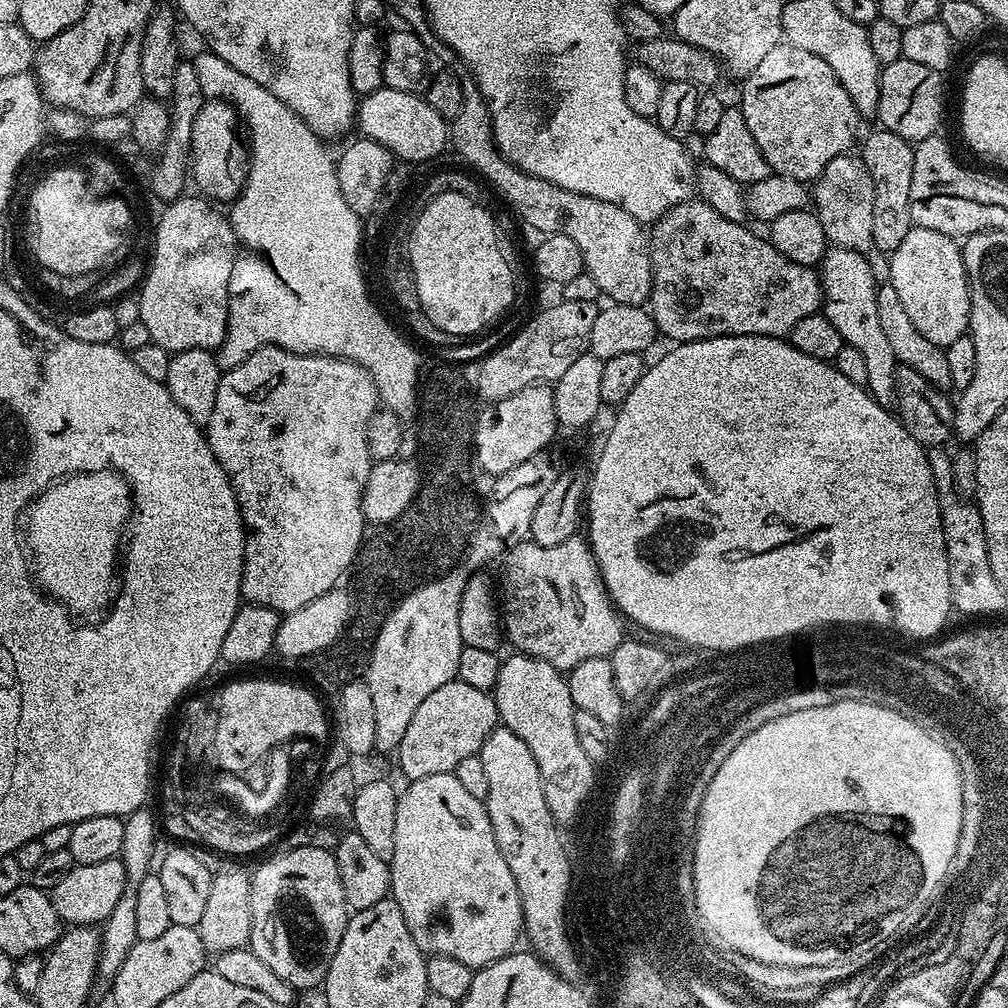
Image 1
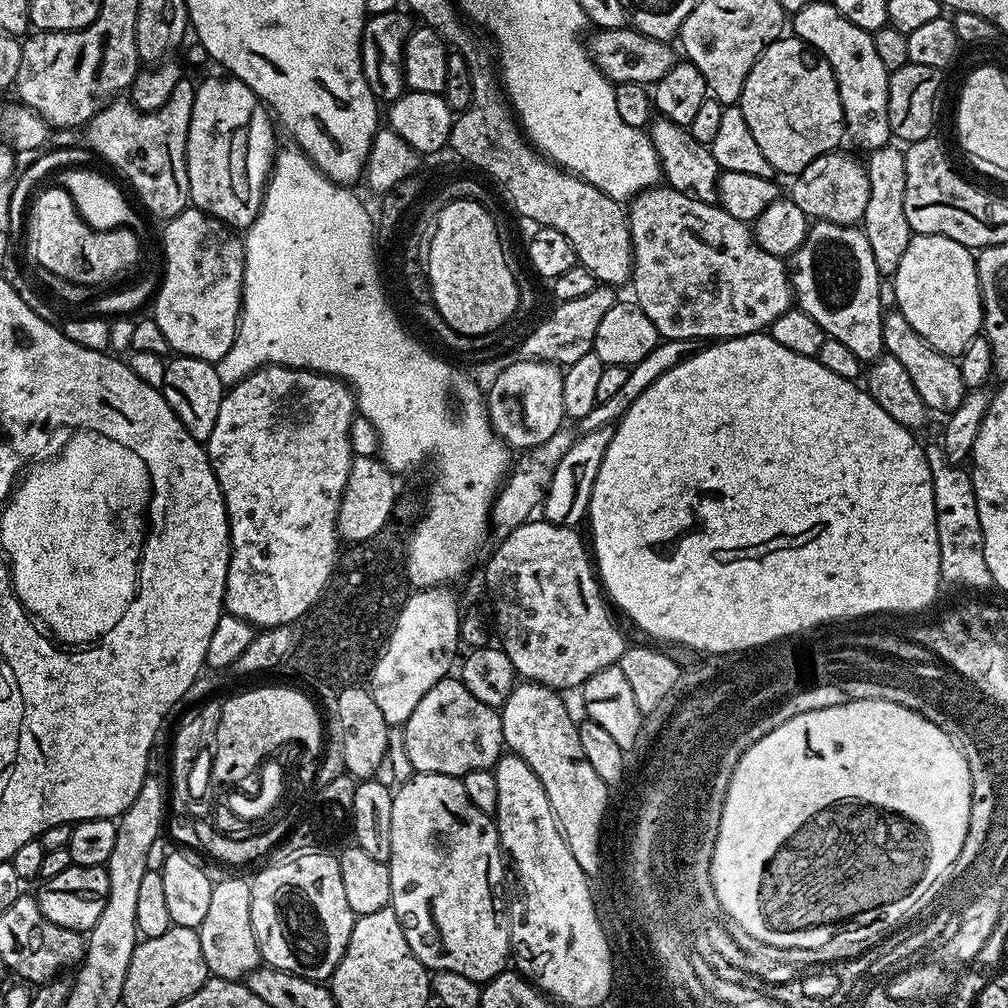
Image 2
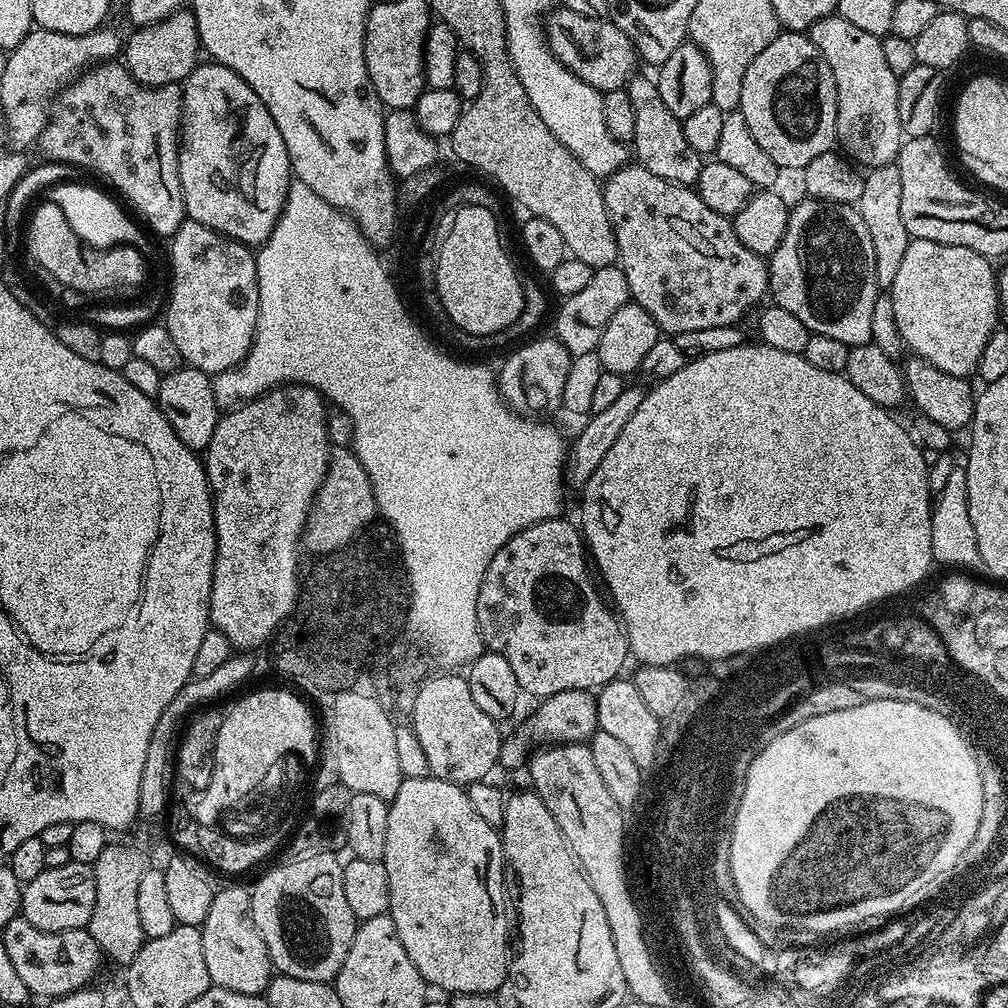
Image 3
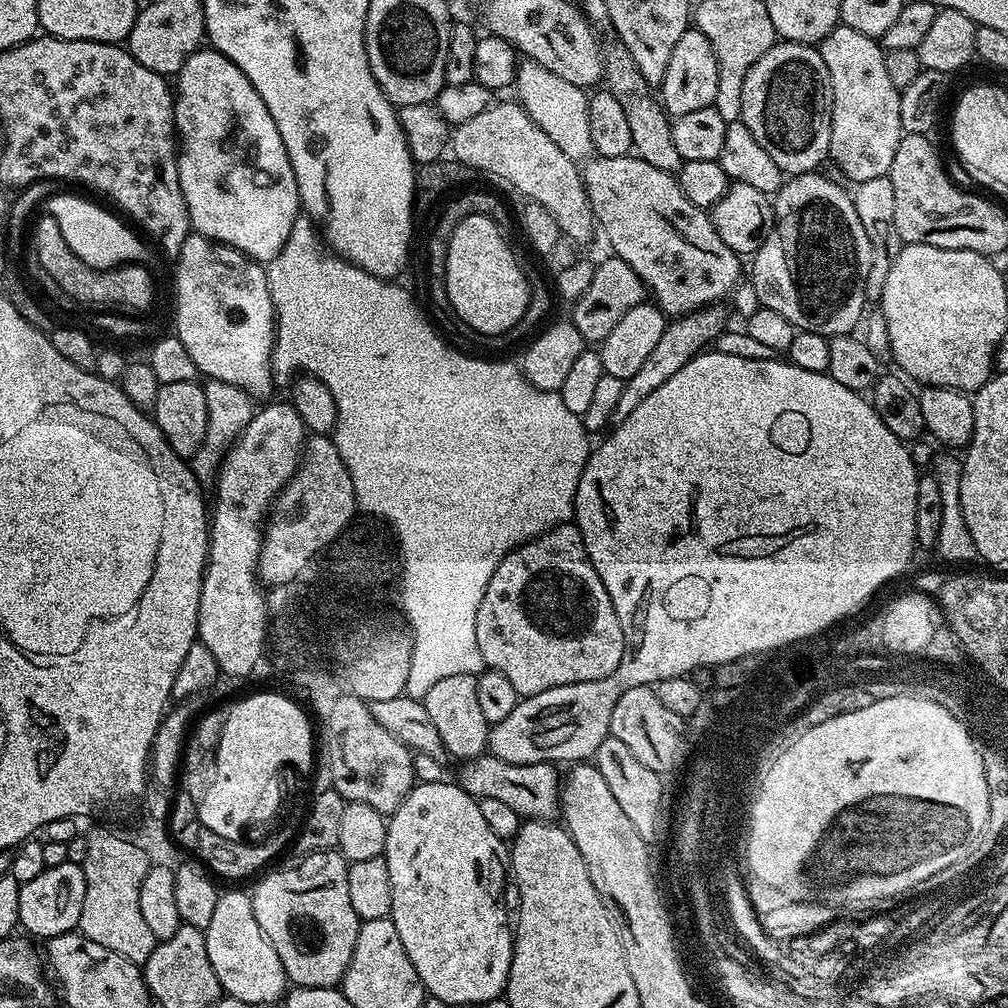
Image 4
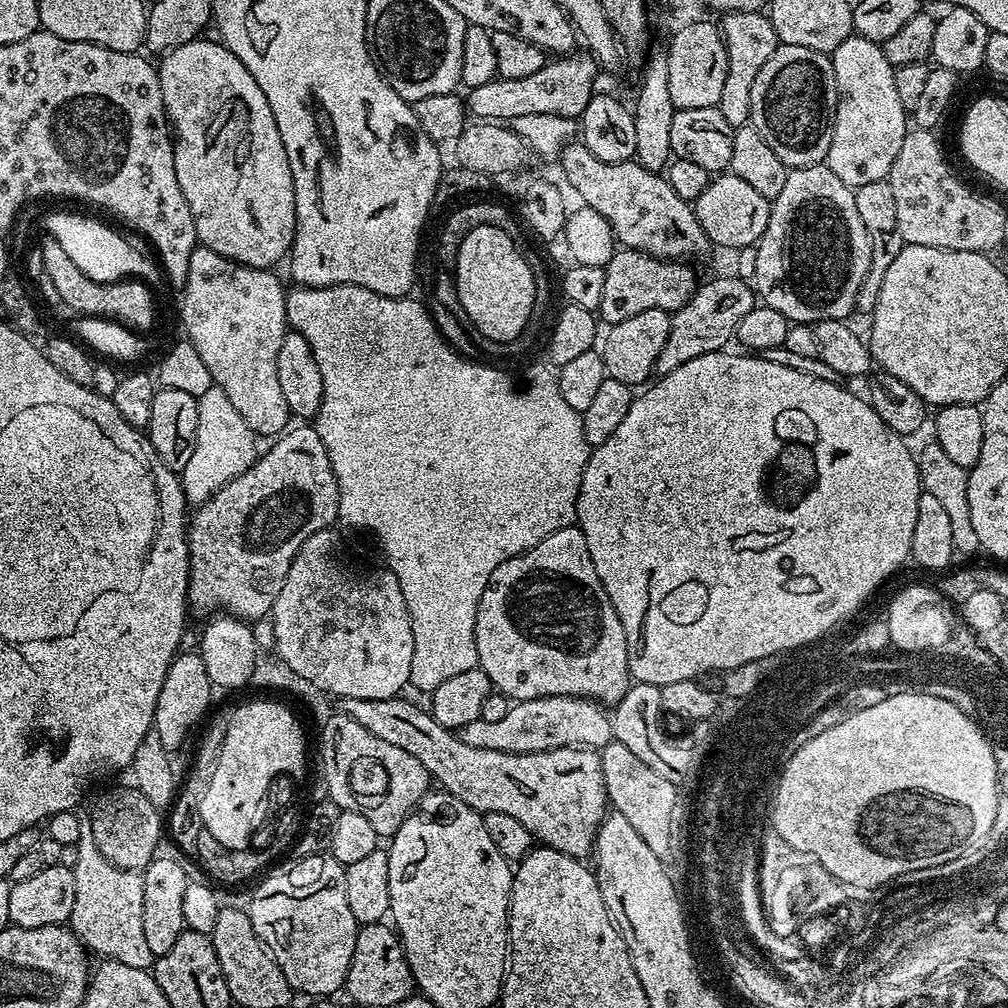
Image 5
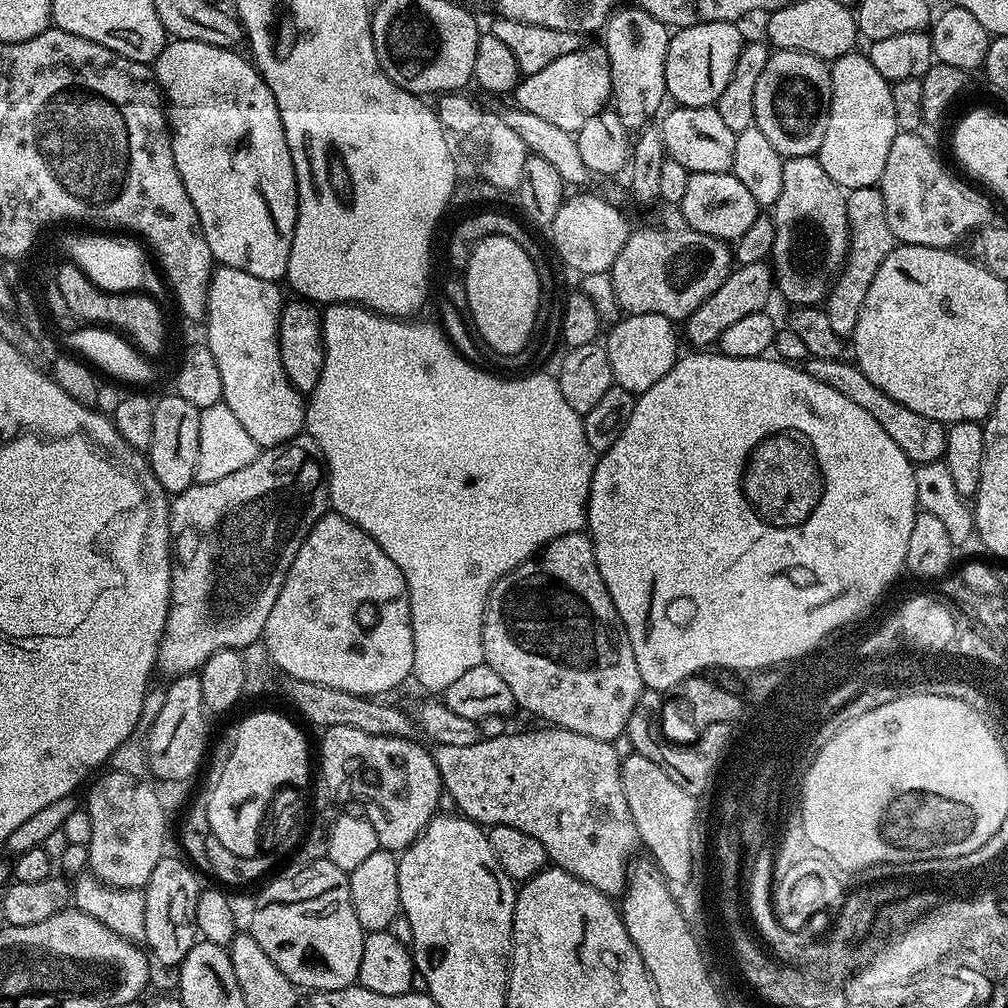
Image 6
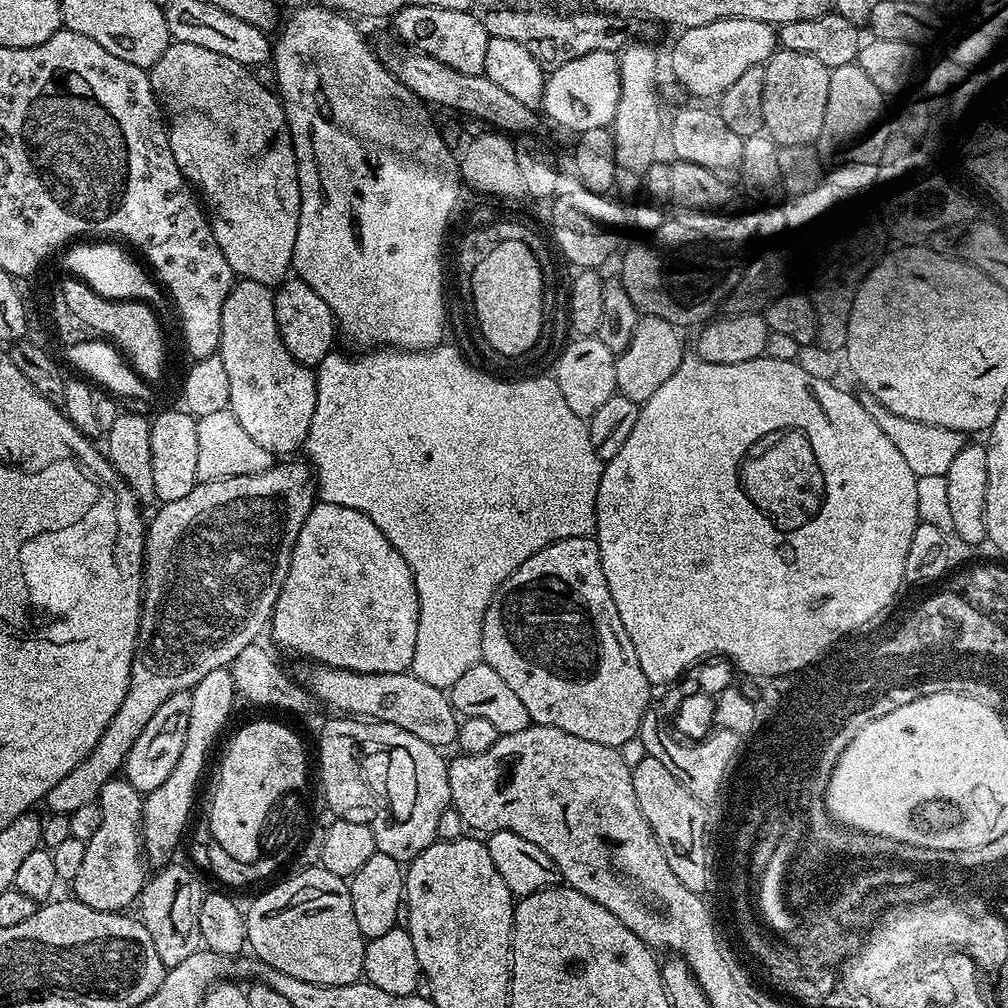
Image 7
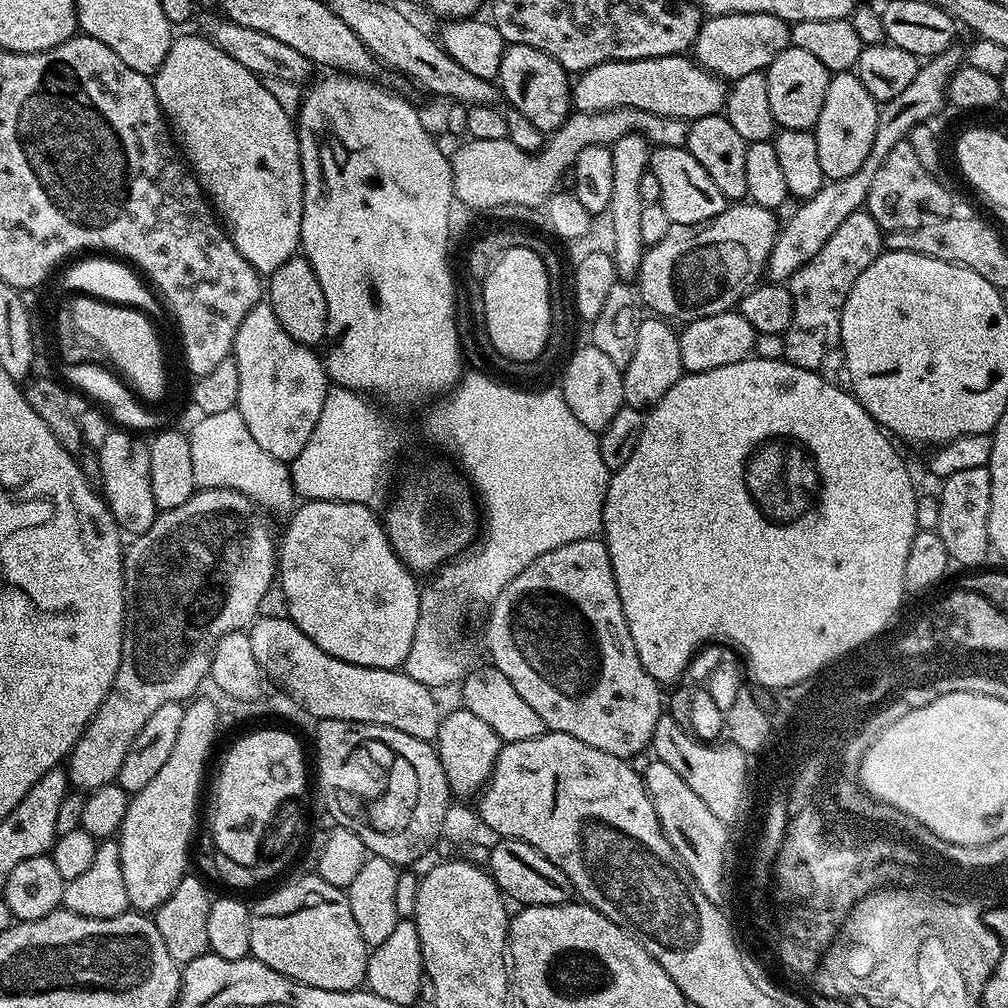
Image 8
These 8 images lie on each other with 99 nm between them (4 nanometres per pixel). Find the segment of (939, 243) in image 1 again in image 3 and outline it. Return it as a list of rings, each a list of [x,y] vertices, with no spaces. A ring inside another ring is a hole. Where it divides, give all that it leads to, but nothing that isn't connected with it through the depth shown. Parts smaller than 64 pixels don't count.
[[[909,239],[906,255],[902,257],[902,266],[890,289],[903,347],[909,353],[930,362],[930,366],[946,370],[946,374],[971,377],[982,358],[982,350],[986,350],[986,342],[996,331],[1000,320],[1000,295],[996,289],[998,272],[995,267],[992,269],[992,264],[989,257],[974,250],[966,250],[966,246]]]

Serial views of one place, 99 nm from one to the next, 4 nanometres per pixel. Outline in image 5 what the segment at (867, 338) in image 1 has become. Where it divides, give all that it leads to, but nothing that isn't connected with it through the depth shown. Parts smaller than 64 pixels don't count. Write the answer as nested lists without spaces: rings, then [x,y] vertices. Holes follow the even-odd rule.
[[[827,163],[815,164],[814,166],[806,166],[805,168],[794,168],[789,171],[786,183],[782,186],[778,198],[771,201],[772,209],[770,210],[770,218],[766,230],[762,234],[759,244],[755,245],[756,252],[756,280],[754,279],[754,291],[762,301],[763,307],[770,310],[778,310],[778,314],[782,314],[789,322],[793,324],[817,324],[818,322],[826,322],[827,320],[847,321],[848,315],[853,315],[856,309],[856,298],[858,290],[862,286],[862,278],[866,278],[866,274],[870,270],[870,246],[868,245],[868,235],[866,234],[866,226],[862,226],[862,214],[858,214],[858,202],[853,189],[846,186],[846,182],[842,182],[842,178],[838,178],[838,174],[834,174],[834,170],[828,168]]]

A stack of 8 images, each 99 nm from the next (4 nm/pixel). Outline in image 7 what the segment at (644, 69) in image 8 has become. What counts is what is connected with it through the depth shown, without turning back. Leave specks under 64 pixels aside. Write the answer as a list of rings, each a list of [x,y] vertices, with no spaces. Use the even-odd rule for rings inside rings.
[[[594,50],[583,58],[574,58],[562,66],[552,68],[544,81],[542,112],[560,128],[569,128],[573,134],[586,130],[608,128],[618,110],[620,97],[620,61],[617,53]]]

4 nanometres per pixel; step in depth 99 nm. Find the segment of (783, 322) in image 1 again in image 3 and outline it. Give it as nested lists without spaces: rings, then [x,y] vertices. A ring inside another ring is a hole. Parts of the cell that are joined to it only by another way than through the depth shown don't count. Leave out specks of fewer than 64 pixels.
[[[636,162],[629,163],[627,166],[618,169],[617,172],[612,173],[611,176],[603,181],[602,187],[604,189],[606,210],[610,214],[610,222],[616,239],[618,266],[626,274],[629,297],[635,304],[642,306],[642,310],[646,310],[646,314],[650,314],[650,318],[654,318],[654,322],[660,327],[661,333],[671,334],[675,337],[678,334],[685,334],[687,331],[705,330],[712,326],[739,325],[742,321],[740,319],[763,296],[765,299],[769,295],[768,266],[765,257],[754,254],[754,250],[746,250],[746,246],[742,246],[742,238],[738,238],[733,221],[727,216],[710,210],[710,206],[706,206],[706,202],[702,202],[700,195],[691,187],[675,184],[674,182],[666,182],[666,178],[658,178],[658,174],[650,174],[650,170],[640,167],[639,163]]]

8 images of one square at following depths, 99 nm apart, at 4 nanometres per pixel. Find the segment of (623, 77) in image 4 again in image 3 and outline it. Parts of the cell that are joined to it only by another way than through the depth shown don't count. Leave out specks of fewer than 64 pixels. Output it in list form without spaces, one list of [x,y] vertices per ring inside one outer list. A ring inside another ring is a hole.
[[[633,75],[626,85],[634,109],[634,138],[630,144],[634,149],[635,159],[640,167],[650,170],[650,174],[658,174],[658,178],[666,178],[666,182],[695,185],[702,163],[701,153],[696,152],[690,142],[686,142],[681,117],[670,114],[666,102],[662,102],[659,83],[655,79],[647,80],[640,75]]]

